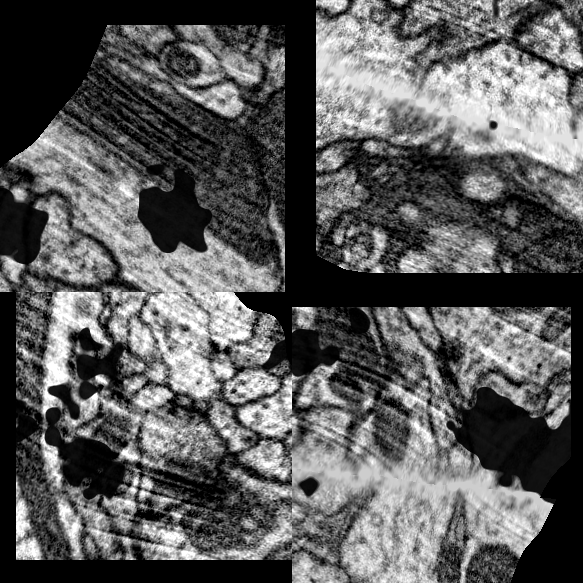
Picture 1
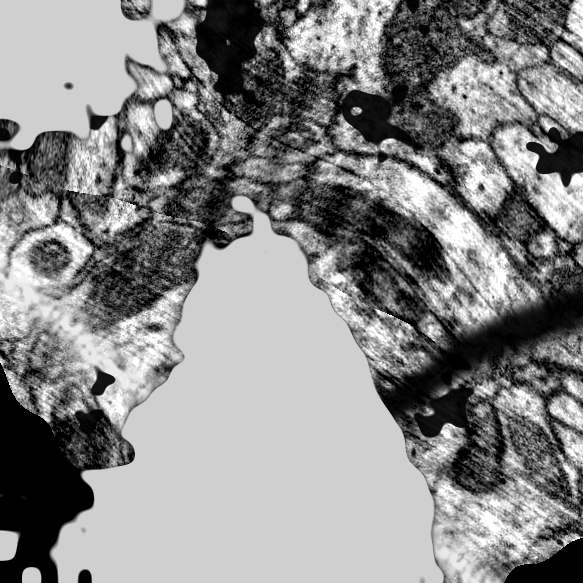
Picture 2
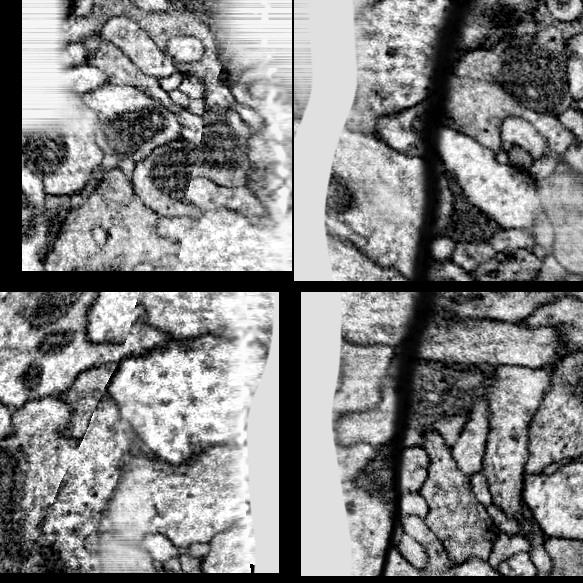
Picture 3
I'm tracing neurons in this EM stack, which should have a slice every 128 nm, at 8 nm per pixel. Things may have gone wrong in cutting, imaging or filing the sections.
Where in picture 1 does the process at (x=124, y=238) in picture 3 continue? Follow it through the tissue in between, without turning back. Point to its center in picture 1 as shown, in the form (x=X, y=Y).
(x=55, y=249)

